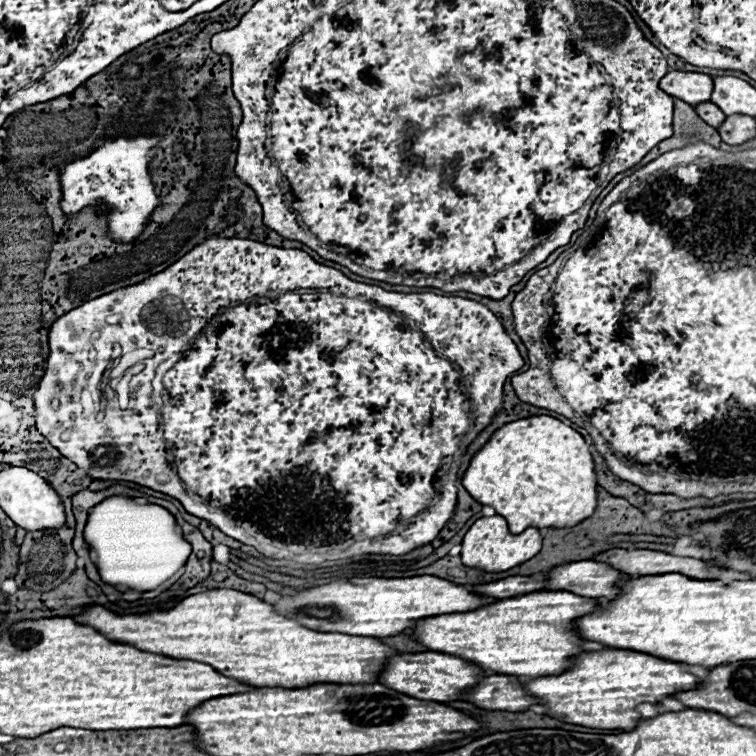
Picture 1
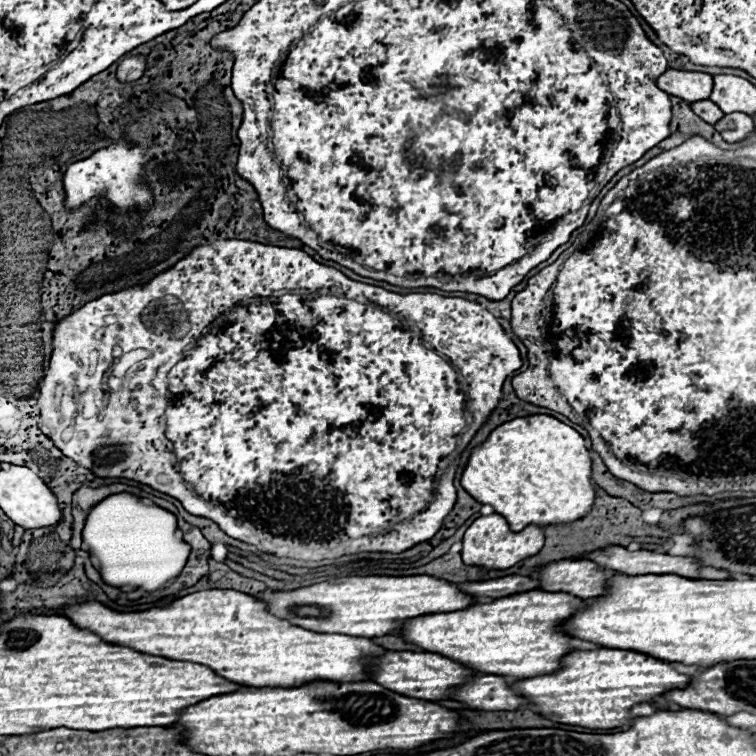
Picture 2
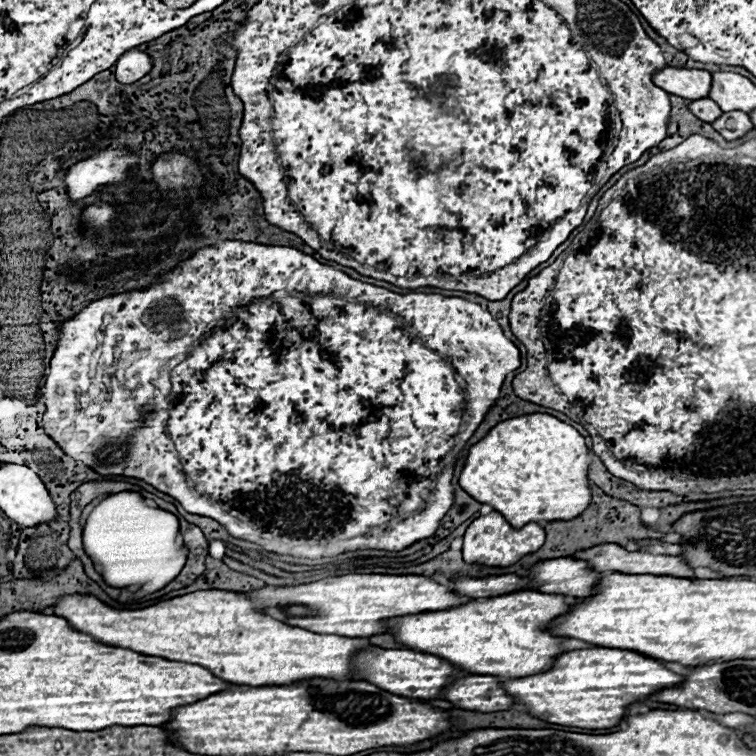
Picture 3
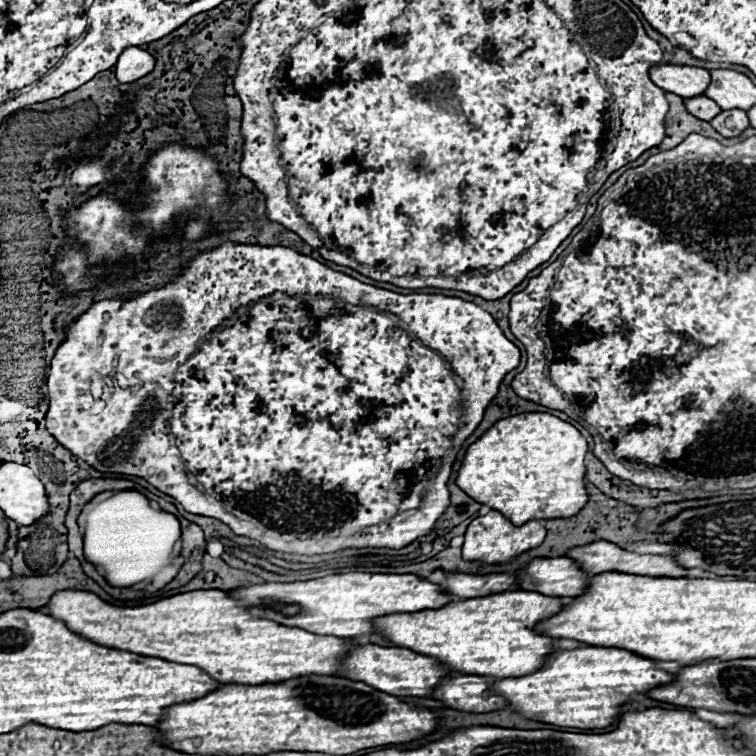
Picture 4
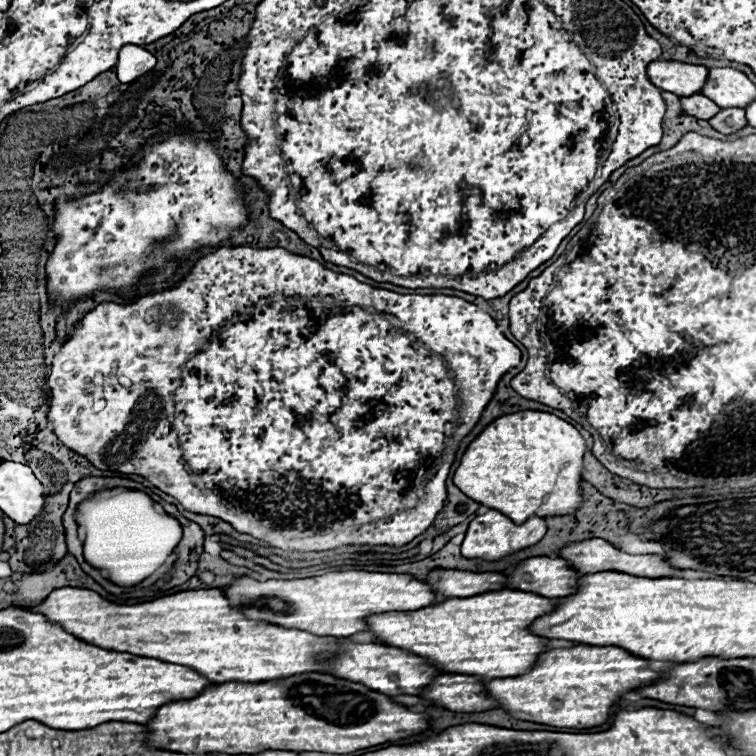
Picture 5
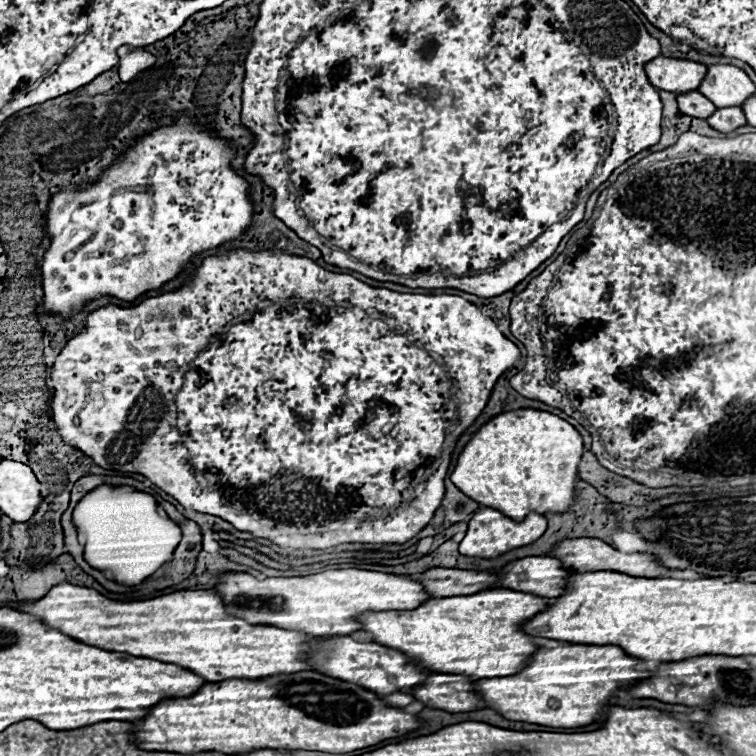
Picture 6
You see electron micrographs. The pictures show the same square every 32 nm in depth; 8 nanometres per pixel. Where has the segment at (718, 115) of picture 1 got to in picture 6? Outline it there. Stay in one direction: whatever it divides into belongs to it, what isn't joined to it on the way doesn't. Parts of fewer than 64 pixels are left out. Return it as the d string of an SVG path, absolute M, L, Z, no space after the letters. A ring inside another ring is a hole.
M698 90L686 92L686 94L678 94L676 102L678 102L680 112L684 112L686 116L708 118L716 110L716 106L706 96L702 96Z

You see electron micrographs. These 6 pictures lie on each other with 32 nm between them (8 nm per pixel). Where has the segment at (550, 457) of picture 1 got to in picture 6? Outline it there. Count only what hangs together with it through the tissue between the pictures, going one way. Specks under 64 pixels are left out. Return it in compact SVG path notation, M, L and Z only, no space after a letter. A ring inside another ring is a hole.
M520 408L502 412L494 418L490 418L482 428L478 428L468 444L462 448L454 472L450 474L450 480L456 488L460 488L468 498L476 500L482 506L490 506L494 510L500 510L504 516L514 518L516 522L524 520L526 514L538 512L564 512L574 500L574 482L576 482L576 466L580 464L580 452L584 450L582 436L578 430L568 424L566 420L534 410L534 408Z

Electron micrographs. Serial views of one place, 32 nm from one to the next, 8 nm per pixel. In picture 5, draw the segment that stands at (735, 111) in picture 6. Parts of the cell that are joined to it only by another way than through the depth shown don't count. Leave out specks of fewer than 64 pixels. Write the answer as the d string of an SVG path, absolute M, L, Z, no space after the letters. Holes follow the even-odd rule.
M722 108L708 122L710 122L712 128L716 128L722 134L734 134L734 132L738 132L740 128L744 128L748 124L742 108Z

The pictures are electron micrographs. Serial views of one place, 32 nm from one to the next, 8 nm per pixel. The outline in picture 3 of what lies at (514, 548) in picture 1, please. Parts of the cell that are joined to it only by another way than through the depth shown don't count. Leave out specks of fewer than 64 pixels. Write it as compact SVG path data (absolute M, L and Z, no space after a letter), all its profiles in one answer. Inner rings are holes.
M490 512L486 516L476 518L466 534L464 534L464 546L462 546L462 556L466 562L480 562L486 566L510 566L520 556L526 556L528 552L536 552L544 544L544 526L538 522L528 522L522 528L512 528L510 522L498 512Z

